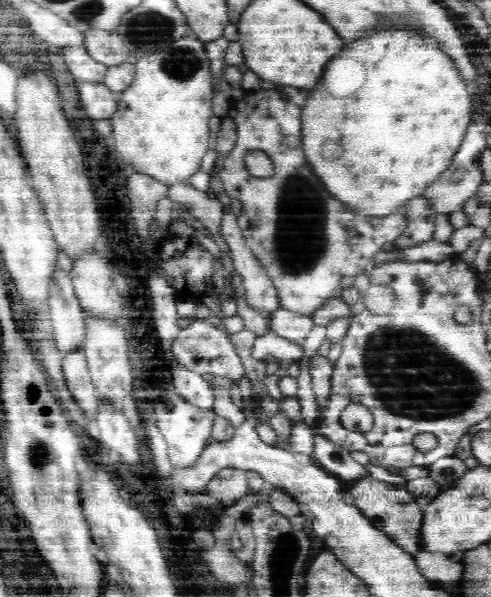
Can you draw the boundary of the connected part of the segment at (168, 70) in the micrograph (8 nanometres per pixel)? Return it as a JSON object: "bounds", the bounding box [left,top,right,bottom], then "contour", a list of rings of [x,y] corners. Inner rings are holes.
{"bounds":[109,35,215,186],"contour":[[[194,35],[182,36],[173,44],[138,58],[135,69],[134,82],[122,91],[118,110],[110,118],[113,134],[109,142],[122,158],[132,164],[132,170],[148,174],[169,186],[188,181],[201,169],[202,158],[209,152],[209,120],[214,116],[215,79],[206,55],[206,41]]]}

